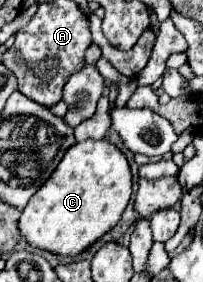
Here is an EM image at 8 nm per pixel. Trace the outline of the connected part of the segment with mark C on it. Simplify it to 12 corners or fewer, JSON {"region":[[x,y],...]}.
{"region":[[110,140],[68,148],[28,200],[32,246],[78,256],[116,226],[132,170]]}

